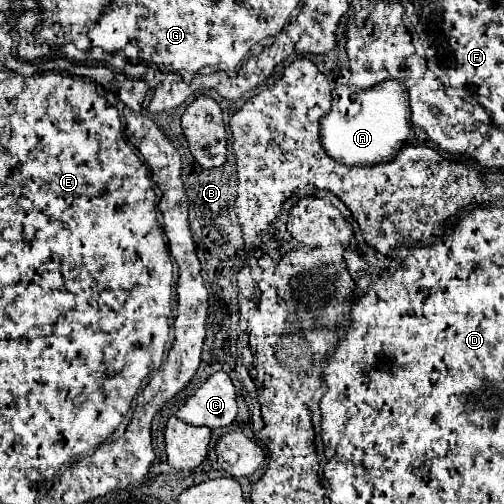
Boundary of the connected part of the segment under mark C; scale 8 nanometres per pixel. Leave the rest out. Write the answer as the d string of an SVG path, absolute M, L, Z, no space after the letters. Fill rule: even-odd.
M220 371L210 375L174 415L188 425L224 429L232 425L236 413L238 413L236 389L228 373Z

